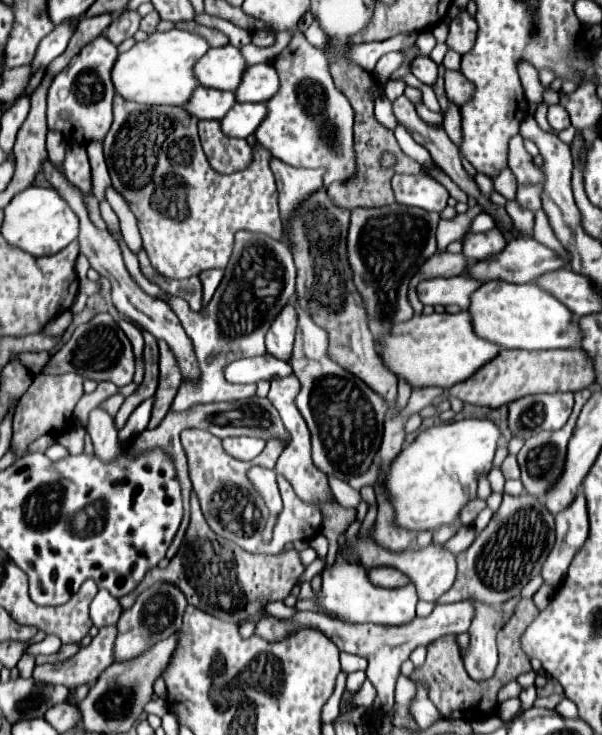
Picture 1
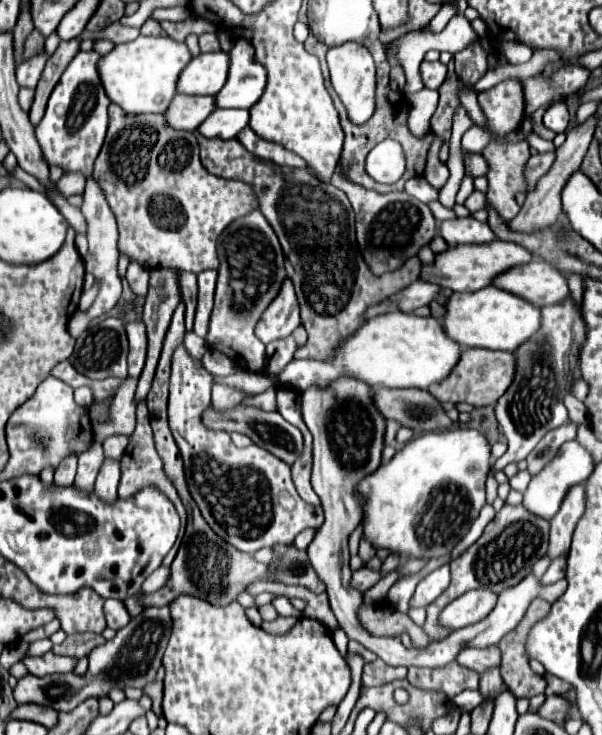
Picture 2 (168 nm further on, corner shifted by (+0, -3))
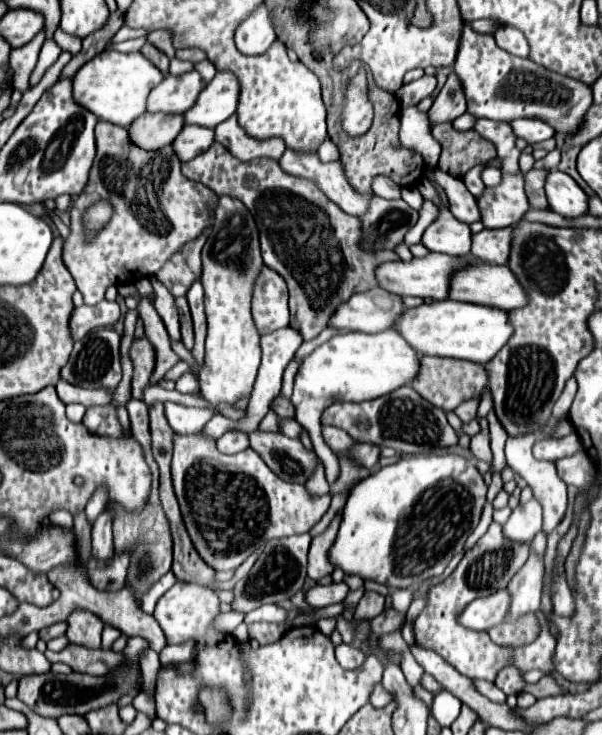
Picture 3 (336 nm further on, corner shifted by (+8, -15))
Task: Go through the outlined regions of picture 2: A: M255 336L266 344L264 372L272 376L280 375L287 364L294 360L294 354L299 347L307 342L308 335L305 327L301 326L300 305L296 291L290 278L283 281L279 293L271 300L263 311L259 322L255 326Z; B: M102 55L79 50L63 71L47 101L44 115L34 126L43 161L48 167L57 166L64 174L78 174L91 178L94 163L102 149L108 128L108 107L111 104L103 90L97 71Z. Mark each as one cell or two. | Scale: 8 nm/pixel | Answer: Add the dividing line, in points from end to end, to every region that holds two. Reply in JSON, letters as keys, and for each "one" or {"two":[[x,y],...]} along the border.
{"A":{"two":[[300,326],[297,326],[287,336],[282,336],[266,344]]},"B":"one"}

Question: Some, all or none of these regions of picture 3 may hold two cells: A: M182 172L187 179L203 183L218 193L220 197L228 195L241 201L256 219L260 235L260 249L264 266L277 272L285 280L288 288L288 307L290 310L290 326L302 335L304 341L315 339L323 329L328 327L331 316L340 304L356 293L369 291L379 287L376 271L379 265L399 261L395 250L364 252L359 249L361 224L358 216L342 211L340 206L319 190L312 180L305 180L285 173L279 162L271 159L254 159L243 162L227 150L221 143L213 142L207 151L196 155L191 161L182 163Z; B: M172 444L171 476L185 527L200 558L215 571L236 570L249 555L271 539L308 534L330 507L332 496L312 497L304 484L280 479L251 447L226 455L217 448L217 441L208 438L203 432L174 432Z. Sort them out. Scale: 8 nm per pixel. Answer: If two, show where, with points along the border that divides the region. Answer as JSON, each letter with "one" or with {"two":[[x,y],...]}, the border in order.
{"A":"one","B":"one"}

